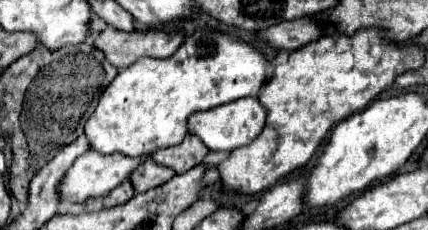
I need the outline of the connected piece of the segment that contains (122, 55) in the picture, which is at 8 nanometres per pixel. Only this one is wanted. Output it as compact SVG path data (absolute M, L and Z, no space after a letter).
M106 27L94 41L98 49L106 53L106 59L118 69L128 67L140 57L170 57L184 41L184 33L164 31L164 29L146 29L146 31L130 31L122 33L114 27Z

